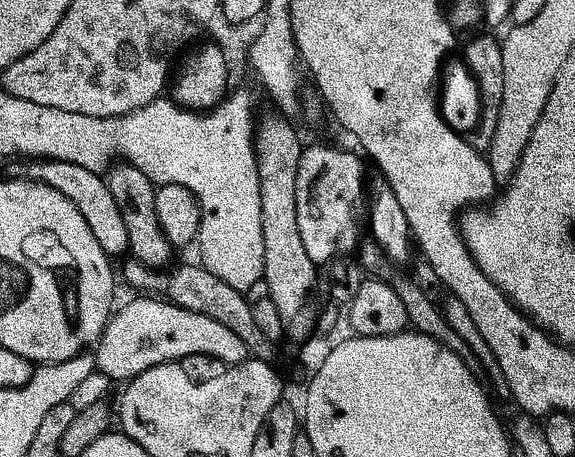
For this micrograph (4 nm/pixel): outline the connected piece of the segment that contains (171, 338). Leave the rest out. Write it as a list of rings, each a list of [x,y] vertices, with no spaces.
[[[163,298],[139,299],[143,300],[129,301],[119,313],[116,311],[110,317],[112,320],[99,340],[99,349],[93,353],[98,371],[112,382],[135,379],[131,370],[131,352],[135,356],[137,352],[187,352],[192,358],[199,358],[199,348],[235,346],[236,334],[205,314],[191,313]]]

